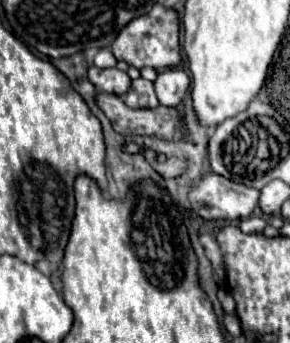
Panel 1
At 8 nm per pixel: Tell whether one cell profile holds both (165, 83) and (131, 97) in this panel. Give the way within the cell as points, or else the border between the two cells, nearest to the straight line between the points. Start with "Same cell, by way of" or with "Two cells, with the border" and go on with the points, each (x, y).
Two cells, with the border (153, 81), (155, 91), (161, 105)

